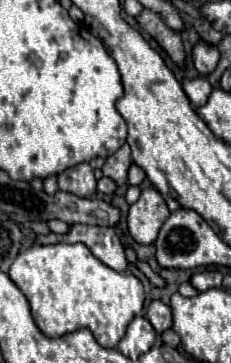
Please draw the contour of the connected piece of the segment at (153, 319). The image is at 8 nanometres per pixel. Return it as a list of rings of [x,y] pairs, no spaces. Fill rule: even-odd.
[[[153,300],[147,308],[147,318],[153,324],[153,328],[161,334],[165,330],[171,328],[173,318],[171,318],[171,308],[167,304],[163,304],[161,300]]]

